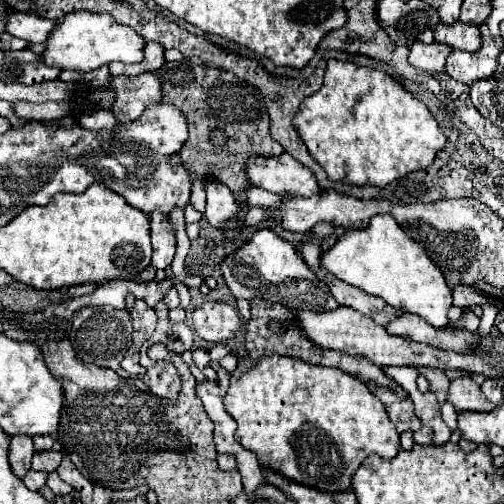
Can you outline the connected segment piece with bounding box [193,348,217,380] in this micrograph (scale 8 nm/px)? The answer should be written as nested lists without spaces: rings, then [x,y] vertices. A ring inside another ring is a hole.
[[[197,348],[197,350],[193,350],[193,362],[195,362],[195,366],[207,376],[207,380],[215,380],[217,378],[217,374],[215,374],[215,370],[211,368],[211,358],[209,358],[209,350],[207,348]]]

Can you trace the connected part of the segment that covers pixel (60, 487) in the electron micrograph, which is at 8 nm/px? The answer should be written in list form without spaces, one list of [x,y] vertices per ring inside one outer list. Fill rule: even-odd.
[[[51,472],[51,474],[49,474],[47,486],[53,490],[55,496],[65,496],[65,494],[71,494],[71,492],[73,492],[73,488],[71,488],[67,482],[63,482],[57,472]]]

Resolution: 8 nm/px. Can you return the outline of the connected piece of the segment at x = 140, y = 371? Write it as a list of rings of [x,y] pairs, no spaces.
[[[129,349],[121,361],[121,367],[131,376],[144,375],[146,369],[139,364],[139,358],[140,353],[135,353],[135,350]]]

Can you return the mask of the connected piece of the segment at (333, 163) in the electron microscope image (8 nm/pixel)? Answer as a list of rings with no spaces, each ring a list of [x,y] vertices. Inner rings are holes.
[[[345,60],[327,62],[321,90],[301,102],[293,118],[293,126],[307,146],[309,154],[323,166],[329,180],[357,186],[385,186],[409,172],[423,170],[447,142],[445,132],[431,116],[427,106],[419,102],[411,92],[407,92],[395,78],[385,72],[357,66],[355,62]]]

